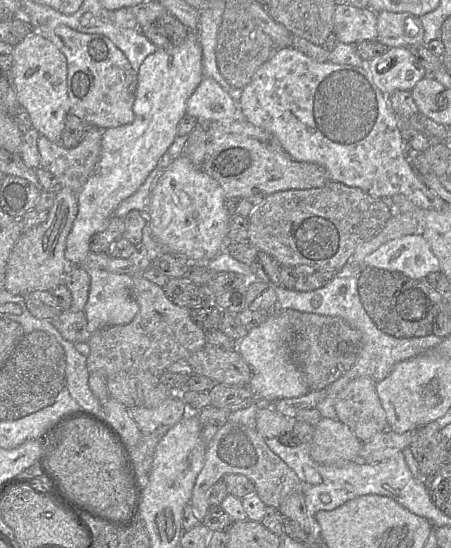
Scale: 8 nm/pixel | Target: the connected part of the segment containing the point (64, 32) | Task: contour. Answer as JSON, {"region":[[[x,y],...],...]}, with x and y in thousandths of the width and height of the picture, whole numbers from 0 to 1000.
{"region":[[[144,46],[75,51],[142,99],[149,109],[149,164],[155,206],[226,237],[288,226],[299,217],[295,192],[304,139],[275,97],[224,62],[186,62]]]}

